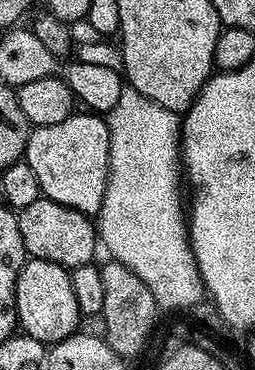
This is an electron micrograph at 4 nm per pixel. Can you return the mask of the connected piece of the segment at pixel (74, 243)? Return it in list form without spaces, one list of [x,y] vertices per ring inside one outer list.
[[[40,198],[30,206],[18,209],[17,215],[21,242],[25,242],[28,257],[57,262],[68,270],[92,263],[96,259],[94,256],[95,244],[97,248],[97,228],[92,217],[86,216],[84,212]]]

